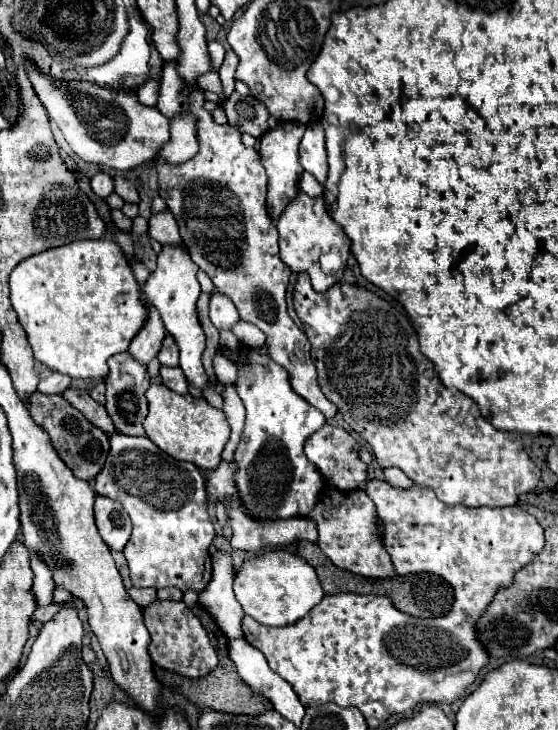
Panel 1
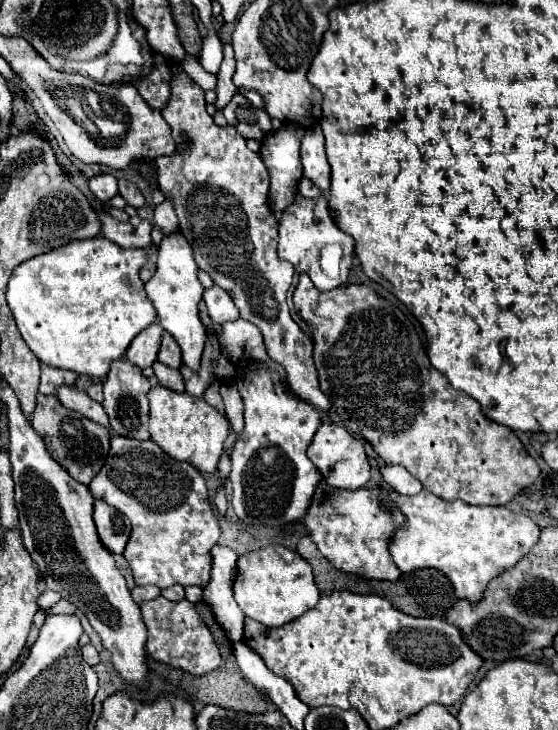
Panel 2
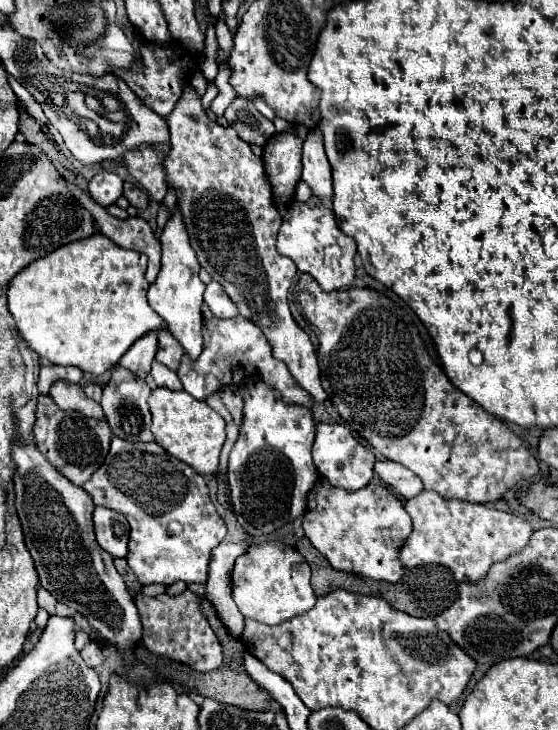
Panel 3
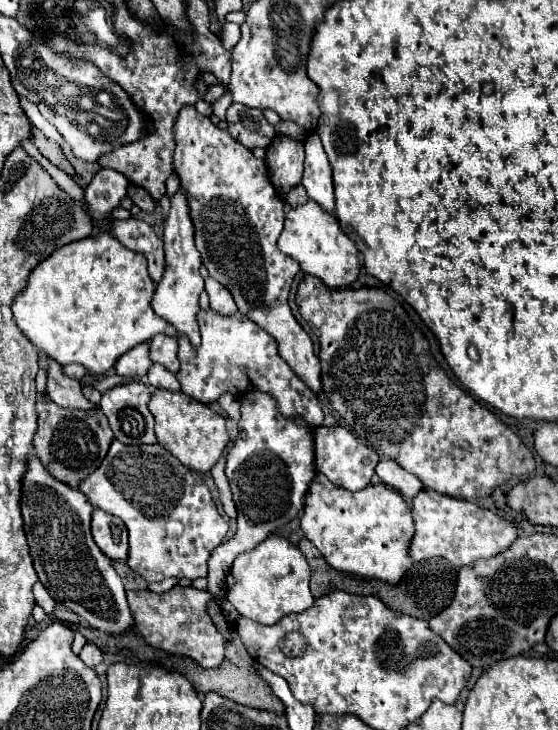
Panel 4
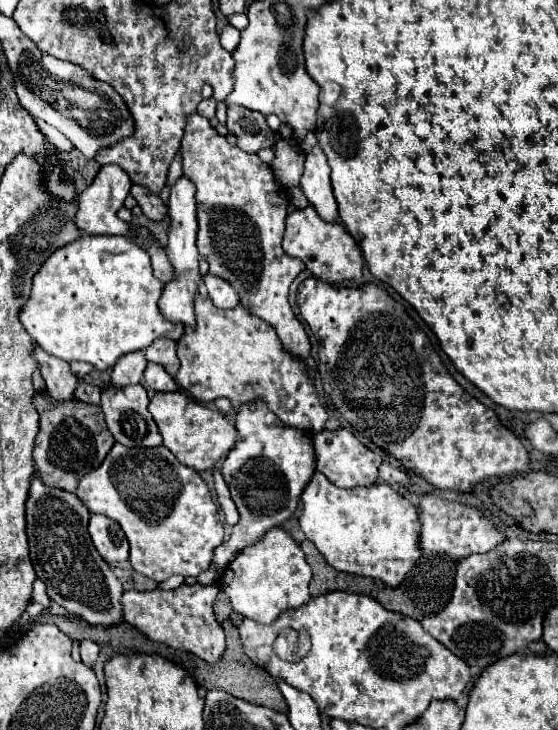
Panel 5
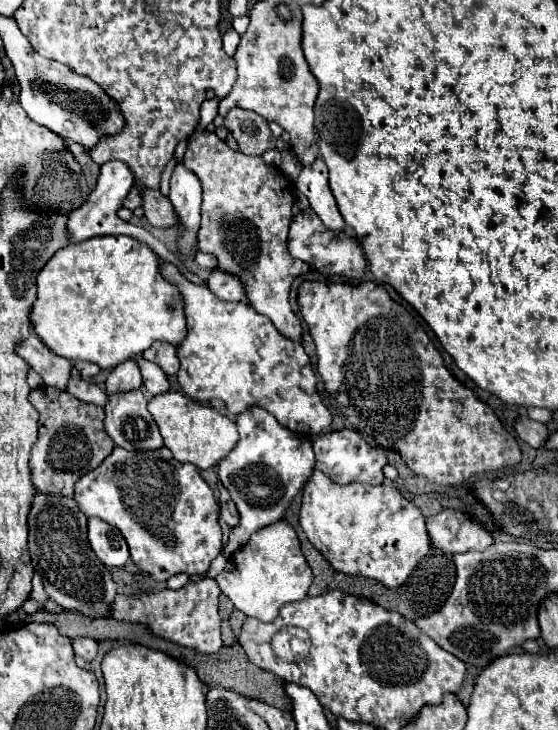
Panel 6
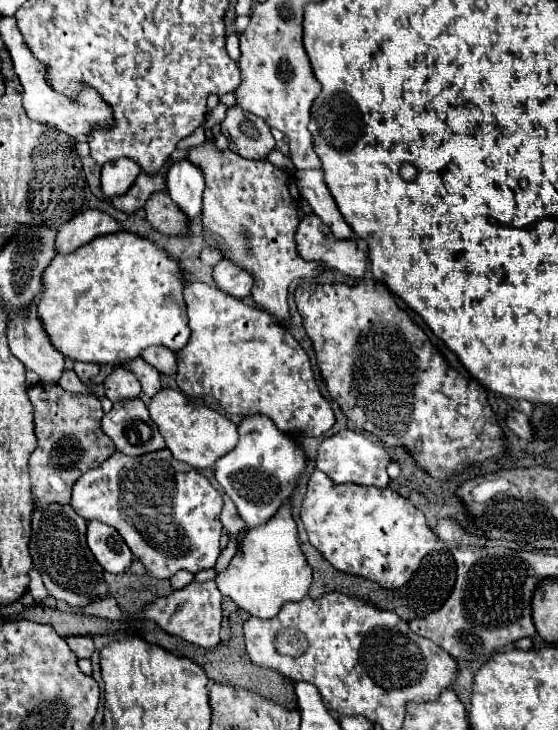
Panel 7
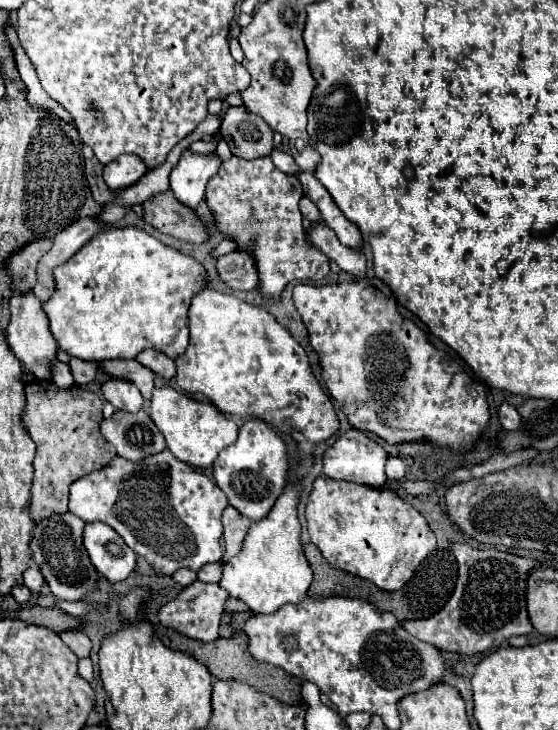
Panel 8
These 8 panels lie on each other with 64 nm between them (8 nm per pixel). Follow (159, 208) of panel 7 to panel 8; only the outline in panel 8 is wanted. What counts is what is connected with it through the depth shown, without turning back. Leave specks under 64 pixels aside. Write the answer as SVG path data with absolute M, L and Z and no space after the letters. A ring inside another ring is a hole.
M172 190L148 198L142 206L144 220L156 230L190 244L206 244L210 240L206 224L192 208L180 204L180 200L174 198Z

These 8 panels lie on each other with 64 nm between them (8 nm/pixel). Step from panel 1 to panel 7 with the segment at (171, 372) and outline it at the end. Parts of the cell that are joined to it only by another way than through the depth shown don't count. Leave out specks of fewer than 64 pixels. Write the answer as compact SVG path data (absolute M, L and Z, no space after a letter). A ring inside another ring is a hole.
M142 358L130 360L128 364L122 364L122 368L134 372L142 384L142 392L152 398L162 386L160 386L160 372L156 372L156 368L152 368L150 364L144 364Z

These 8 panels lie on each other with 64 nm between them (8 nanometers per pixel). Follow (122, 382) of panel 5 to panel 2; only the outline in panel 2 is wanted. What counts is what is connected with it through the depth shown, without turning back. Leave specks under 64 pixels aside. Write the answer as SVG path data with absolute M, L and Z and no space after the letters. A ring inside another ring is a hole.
M154 322L148 330L140 332L132 344L126 350L126 360L138 368L150 368L156 360L158 348L160 348L160 336L162 336L162 328L158 322Z

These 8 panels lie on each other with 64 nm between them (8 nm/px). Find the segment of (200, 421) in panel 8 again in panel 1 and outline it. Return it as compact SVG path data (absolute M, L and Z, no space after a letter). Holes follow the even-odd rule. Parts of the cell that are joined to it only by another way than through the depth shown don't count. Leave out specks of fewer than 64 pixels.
M152 384L146 392L146 400L148 400L148 416L144 420L144 428L146 428L146 436L164 452L168 452L172 458L176 460L184 460L184 462L192 462L196 464L200 470L212 470L220 464L220 454L224 450L224 444L230 438L230 426L226 422L226 416L222 410L212 408L204 398L194 398L190 394L176 394L170 388L164 388L164 384Z

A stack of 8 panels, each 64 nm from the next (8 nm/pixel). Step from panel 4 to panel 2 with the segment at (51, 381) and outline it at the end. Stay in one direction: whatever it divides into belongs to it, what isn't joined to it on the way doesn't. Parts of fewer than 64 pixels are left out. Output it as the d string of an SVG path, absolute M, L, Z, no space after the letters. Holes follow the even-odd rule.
M60 386L58 392L56 392L56 398L58 398L60 404L64 404L66 408L76 410L76 412L80 412L82 416L86 416L86 418L90 418L90 420L94 420L94 422L98 422L98 424L102 424L102 426L106 426L106 428L110 426L110 424L108 424L108 416L106 416L106 412L104 412L102 404L94 402L84 390L78 390L76 386Z

